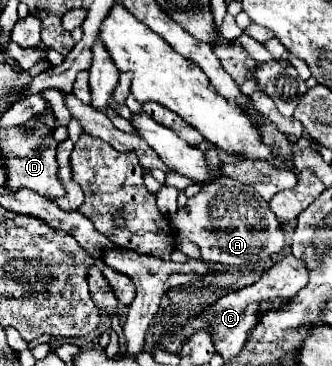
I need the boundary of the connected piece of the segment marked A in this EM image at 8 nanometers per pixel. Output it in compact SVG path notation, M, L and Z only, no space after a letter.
M223 176L219 182L205 184L199 194L189 198L189 204L173 216L177 234L189 238L201 248L201 260L209 264L223 264L229 268L243 268L283 250L283 228L271 214L269 204L233 178Z

